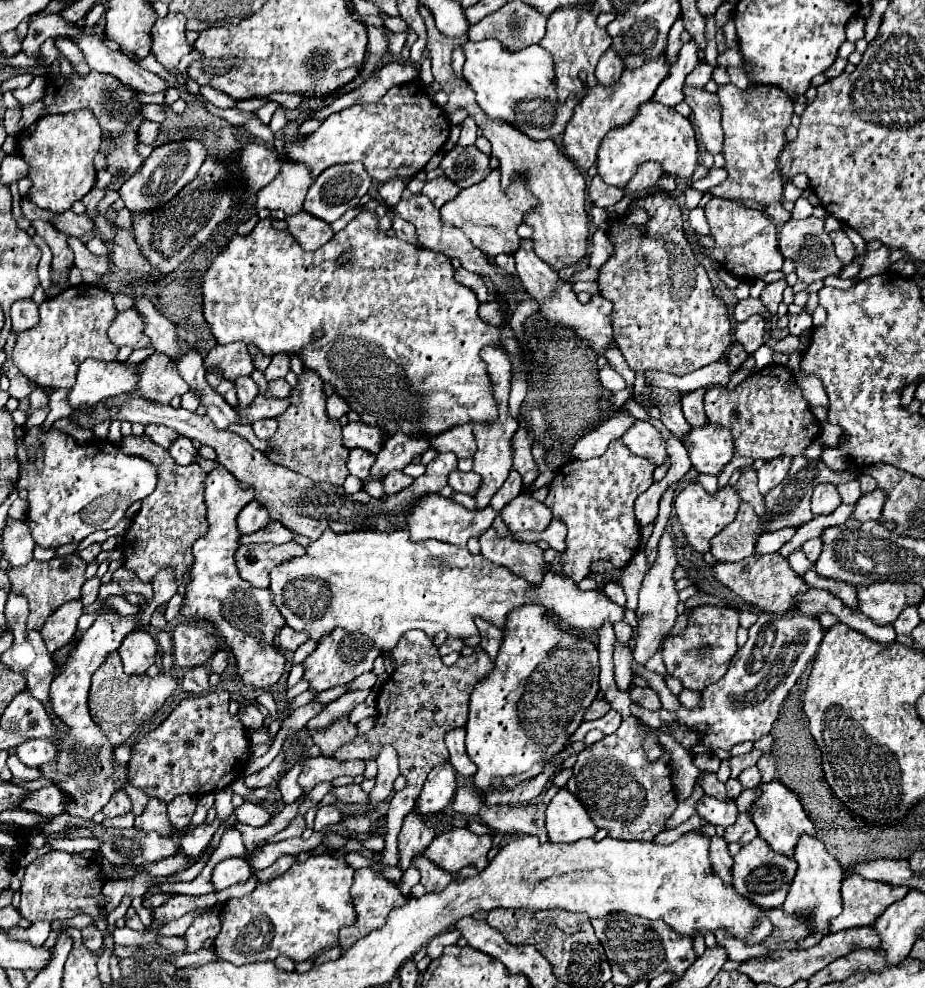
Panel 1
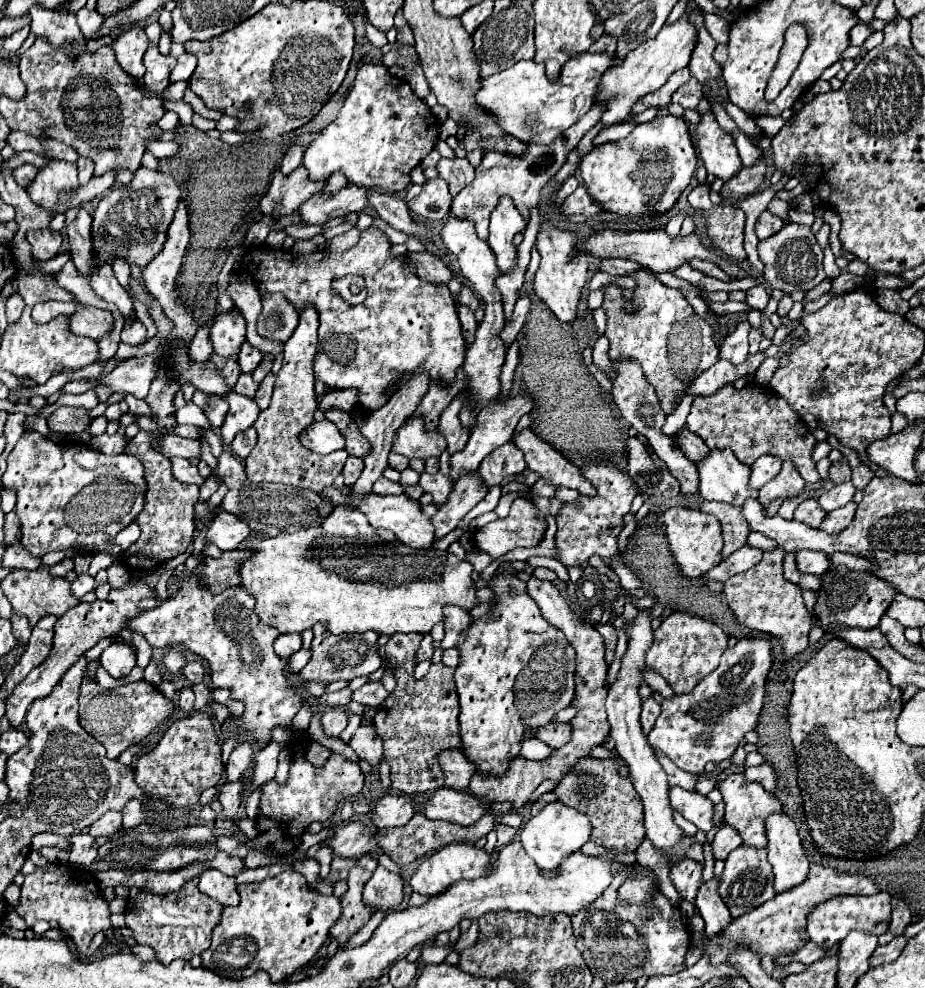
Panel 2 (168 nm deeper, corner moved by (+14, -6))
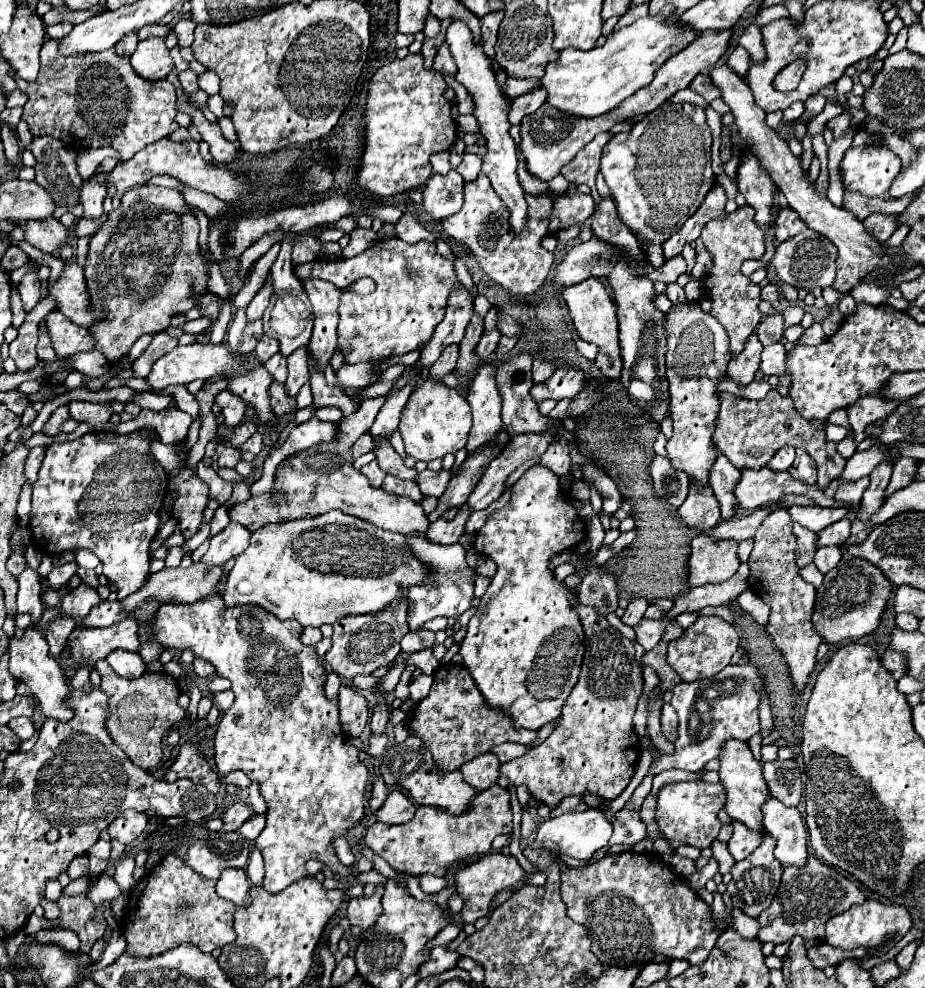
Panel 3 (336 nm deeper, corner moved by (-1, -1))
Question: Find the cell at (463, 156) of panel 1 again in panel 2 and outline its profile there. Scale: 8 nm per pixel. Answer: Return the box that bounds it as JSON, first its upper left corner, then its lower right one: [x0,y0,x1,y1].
[436,159,474,195]

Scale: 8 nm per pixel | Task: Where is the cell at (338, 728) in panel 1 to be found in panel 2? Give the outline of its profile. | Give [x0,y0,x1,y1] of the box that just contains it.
[322,707,348,737]

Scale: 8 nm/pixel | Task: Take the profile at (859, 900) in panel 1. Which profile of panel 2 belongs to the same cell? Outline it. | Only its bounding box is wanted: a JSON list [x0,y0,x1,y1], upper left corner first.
[808,893,892,949]

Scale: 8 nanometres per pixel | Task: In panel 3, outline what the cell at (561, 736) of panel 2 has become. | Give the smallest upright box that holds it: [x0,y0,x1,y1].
[407,662,537,774]

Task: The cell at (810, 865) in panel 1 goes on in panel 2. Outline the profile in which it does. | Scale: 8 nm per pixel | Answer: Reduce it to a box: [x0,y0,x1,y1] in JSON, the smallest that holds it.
[766,813,810,893]

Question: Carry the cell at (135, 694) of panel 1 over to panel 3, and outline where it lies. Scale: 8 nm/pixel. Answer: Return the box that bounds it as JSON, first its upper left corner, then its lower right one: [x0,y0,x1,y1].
[95,660,185,768]

